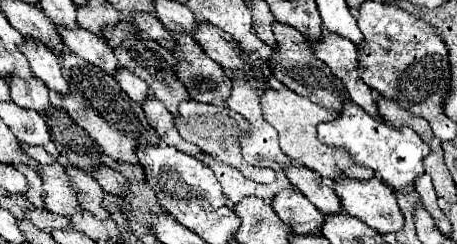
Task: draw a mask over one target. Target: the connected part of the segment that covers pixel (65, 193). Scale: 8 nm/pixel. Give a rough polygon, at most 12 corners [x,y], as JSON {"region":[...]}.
{"region":[[21,144],[39,162],[45,208],[63,216],[81,210],[51,156],[39,146]]}

